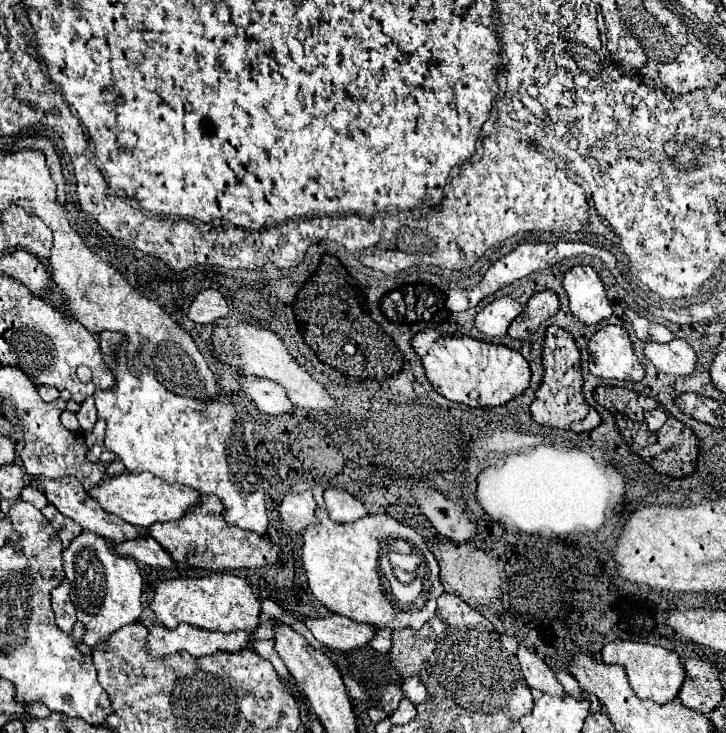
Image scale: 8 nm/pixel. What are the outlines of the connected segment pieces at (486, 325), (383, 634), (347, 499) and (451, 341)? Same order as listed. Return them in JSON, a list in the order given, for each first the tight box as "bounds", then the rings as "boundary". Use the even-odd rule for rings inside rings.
[{"bounds":[474,298,524,336],"boundary":[[[498,298],[494,302],[490,302],[486,308],[482,308],[476,318],[474,324],[478,328],[478,332],[486,334],[486,336],[504,336],[510,322],[524,310],[524,306],[512,298]]]},{"bounds":[368,628,390,652],"boundary":[[[376,628],[374,638],[368,642],[368,646],[376,652],[388,652],[390,648],[390,628]]]},{"bounds":[324,488,366,524],"boundary":[[[328,488],[324,492],[324,502],[330,514],[330,520],[338,524],[348,524],[356,522],[362,516],[366,516],[366,508],[360,500],[356,500],[352,494],[338,490],[338,488]]]},{"bounds":[412,330,530,406],"boundary":[[[426,330],[412,338],[412,348],[422,360],[428,382],[432,386],[440,386],[442,396],[464,406],[502,406],[520,396],[530,382],[530,368],[526,360],[522,360],[520,352],[502,344],[480,342],[468,336],[452,338],[436,330]]]}]

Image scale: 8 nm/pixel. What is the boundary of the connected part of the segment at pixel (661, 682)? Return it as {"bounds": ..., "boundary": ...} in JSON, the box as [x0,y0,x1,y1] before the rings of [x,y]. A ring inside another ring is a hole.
{"bounds":[602,640,684,702],"boundary":[[[614,640],[602,648],[602,662],[604,664],[624,664],[632,690],[646,700],[654,702],[670,702],[678,696],[678,690],[684,682],[684,668],[676,652],[668,652],[662,646],[652,644],[638,644],[638,642],[624,642]]]}

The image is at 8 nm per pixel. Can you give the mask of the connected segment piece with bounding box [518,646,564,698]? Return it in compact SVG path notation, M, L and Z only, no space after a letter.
M518 648L518 660L520 660L520 666L522 666L522 672L524 672L524 678L526 678L526 684L530 688L538 688L540 692L544 694L550 694L550 696L564 696L564 688L562 684L556 680L556 674L552 672L552 668L542 662L538 656L530 654L526 648Z

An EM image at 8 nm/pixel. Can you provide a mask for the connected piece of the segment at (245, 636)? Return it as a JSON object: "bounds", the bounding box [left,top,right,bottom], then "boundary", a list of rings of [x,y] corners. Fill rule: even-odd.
{"bounds":[148,616,274,658],"boundary":[[[262,616],[260,618],[260,624],[254,632],[230,632],[230,634],[224,634],[224,632],[212,632],[212,630],[204,630],[204,628],[194,628],[190,624],[180,624],[178,628],[174,630],[168,630],[164,628],[162,624],[156,624],[150,628],[150,636],[148,636],[148,648],[154,652],[154,656],[166,656],[166,654],[174,654],[174,652],[180,652],[180,650],[186,650],[188,654],[196,656],[196,658],[202,658],[202,656],[210,656],[218,650],[224,650],[224,652],[240,652],[244,648],[252,648],[252,640],[258,640],[258,638],[274,638],[274,618],[266,618]]]}

